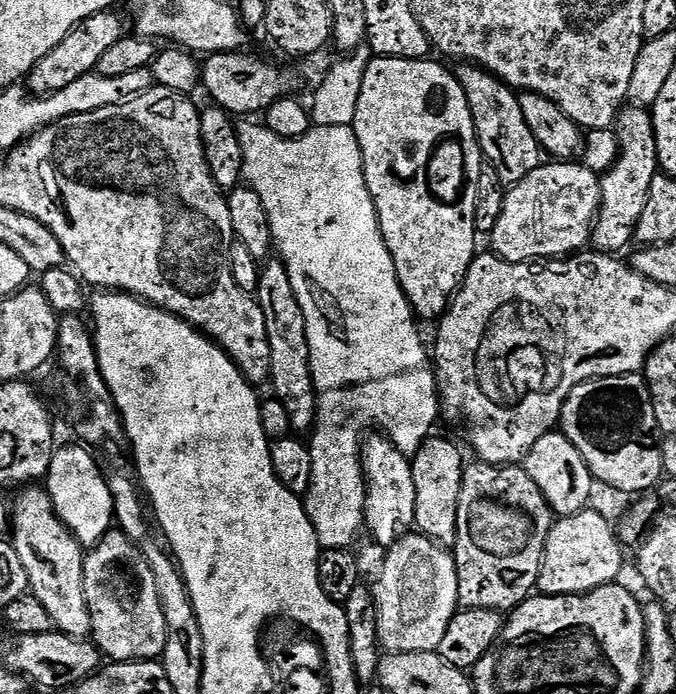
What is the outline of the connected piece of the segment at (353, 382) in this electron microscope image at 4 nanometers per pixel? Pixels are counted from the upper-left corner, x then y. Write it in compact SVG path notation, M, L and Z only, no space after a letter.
M244 122L239 125L238 131L240 134L240 141L242 142L242 158L244 159L244 178L243 183L254 190L258 194L258 198L262 198L262 206L266 206L266 214L270 218L270 230L272 231L272 242L275 251L278 253L279 259L283 260L286 270L290 274L290 282L294 285L294 294L298 294L298 306L302 306L302 314L306 318L306 342L310 342L310 374L314 378L314 386L316 387L316 427L310 436L310 447L312 450L312 461L314 462L314 474L312 475L312 484L308 487L308 493L303 496L304 509L310 518L310 522L314 526L314 534L318 534L318 542L321 549L327 550L329 548L347 548L353 547L352 543L356 540L356 535L362 532L364 528L364 465L360 459L360 450L362 447L362 437L365 435L364 428L372 428L379 430L383 435L391 440L392 445L405 456L411 458L415 456L420 447L423 446L424 441L433 435L432 427L435 426L436 420L440 416L440 396L436 393L436 373L434 371L433 361L430 359L430 352L424 349L424 340L420 337L421 325L418 323L418 317L412 311L412 303L406 298L406 294L402 290L402 286L398 282L398 274L394 270L394 262L390 250L384 241L384 235L380 229L380 219L376 213L374 202L370 198L370 190L366 186L366 178L364 177L364 159L362 158L362 150L358 146L358 138L356 132L350 126L330 126L329 128L311 127L308 129L305 136L299 136L291 140L290 138L282 138L278 134L274 134L263 123L248 124L252 122Z

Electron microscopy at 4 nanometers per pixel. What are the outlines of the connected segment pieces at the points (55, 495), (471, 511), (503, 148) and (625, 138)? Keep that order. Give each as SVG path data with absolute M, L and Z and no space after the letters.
M71 442L65 446L57 447L50 470L46 477L46 491L52 500L56 517L70 530L73 538L85 549L91 550L102 537L109 532L114 524L114 498L110 494L108 476L100 469L100 464L91 456L93 453L79 443Z
M472 462L464 469L464 481L458 498L456 523L456 569L458 570L459 607L485 608L501 614L511 613L523 600L533 595L540 577L546 538L554 523L552 507L534 486L530 474L522 466Z
M464 62L457 68L460 69L455 69L454 75L466 94L481 155L489 159L487 161L496 170L501 184L505 188L512 187L540 167L544 158L539 142L534 134L530 134L530 126L526 126L526 118L522 118L519 95L478 64Z
M635 106L621 108L616 117L614 131L620 143L620 153L611 168L600 176L600 211L598 219L592 226L591 247L595 251L605 254L620 254L620 251L629 243L633 243L638 218L642 218L642 209L646 207L646 198L650 198L650 182L658 175L660 163L658 162L658 146L654 138L654 122L649 109Z

